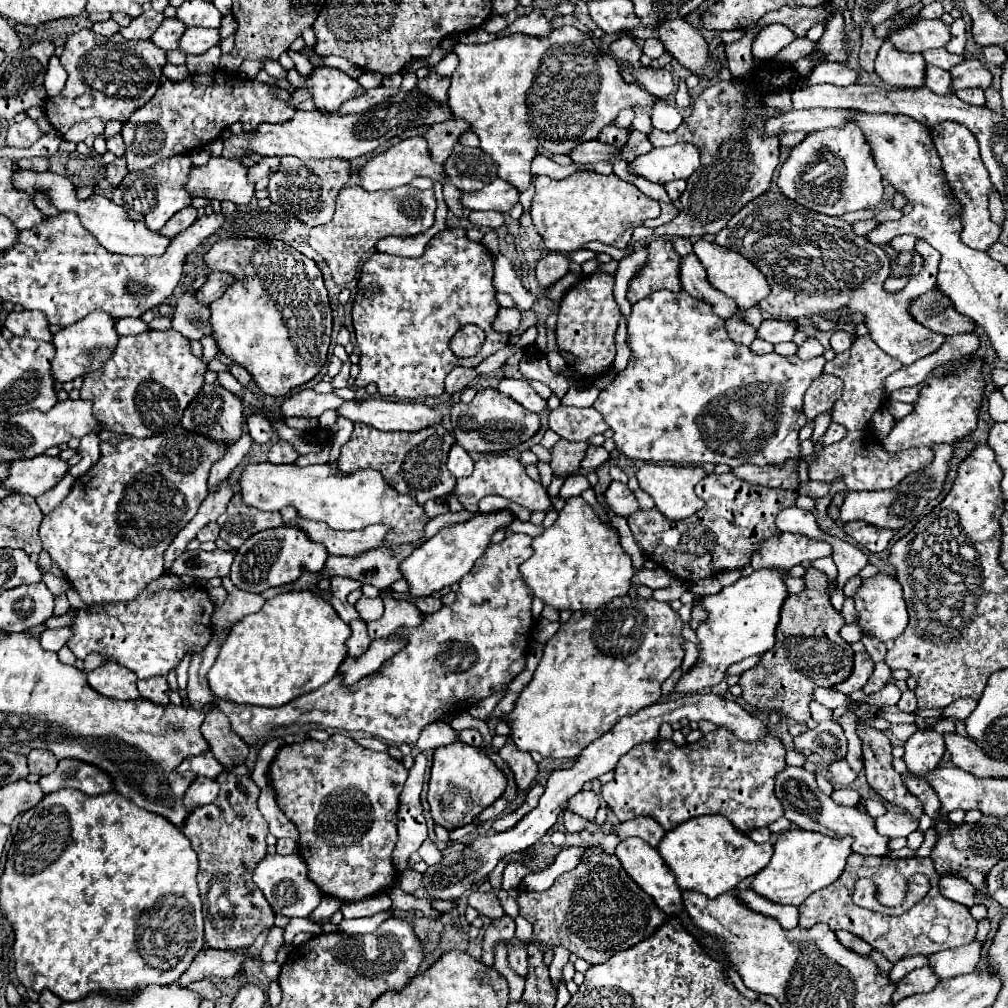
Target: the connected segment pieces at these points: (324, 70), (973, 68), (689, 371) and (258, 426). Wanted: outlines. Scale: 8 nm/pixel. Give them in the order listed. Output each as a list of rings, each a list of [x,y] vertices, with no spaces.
[[[317,66],[309,76],[301,76],[297,68],[287,70],[287,82],[297,90],[307,90],[317,110],[327,114],[337,114],[345,100],[357,98],[365,88],[337,68]]]
[[[963,60],[959,66],[953,66],[951,70],[953,76],[953,88],[963,90],[963,88],[989,88],[991,86],[991,72],[989,68],[979,62],[979,60]]]
[[[657,290],[633,304],[627,330],[631,360],[593,404],[615,432],[613,440],[617,450],[625,456],[645,462],[711,462],[731,468],[741,464],[781,468],[787,460],[803,458],[801,440],[797,436],[807,424],[803,394],[811,382],[823,374],[825,356],[801,360],[797,356],[779,356],[777,352],[755,354],[749,346],[737,346],[737,342],[731,342],[725,320],[713,312],[713,306],[693,298],[685,290]]]
[[[261,414],[249,416],[247,426],[249,426],[249,434],[251,434],[251,438],[253,438],[255,444],[261,444],[263,446],[263,444],[269,444],[271,442],[273,428],[271,428],[271,424],[269,424],[269,420],[265,416],[261,416]]]

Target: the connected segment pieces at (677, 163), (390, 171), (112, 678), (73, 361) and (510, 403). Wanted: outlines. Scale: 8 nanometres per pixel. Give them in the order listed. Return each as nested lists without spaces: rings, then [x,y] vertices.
[[[683,142],[669,148],[653,148],[649,154],[633,160],[629,166],[637,176],[657,184],[689,178],[699,168],[699,146]]]
[[[419,136],[401,140],[399,144],[371,156],[371,160],[363,168],[357,170],[357,176],[359,176],[359,186],[365,188],[365,190],[391,190],[391,188],[409,184],[415,176],[429,176],[431,180],[441,180],[443,182],[443,192],[445,192],[445,202],[451,208],[451,212],[455,216],[461,216],[461,212],[463,212],[463,206],[459,204],[459,190],[447,182],[443,166],[431,162],[427,142],[423,138],[419,138]]]
[[[105,662],[91,674],[87,674],[89,686],[93,686],[103,696],[111,698],[139,698],[135,672],[119,666],[117,662]]]
[[[93,312],[93,314],[87,314],[85,318],[81,318],[79,322],[61,328],[53,336],[53,346],[55,346],[57,354],[53,358],[51,372],[53,372],[55,382],[63,384],[63,382],[73,380],[75,376],[83,376],[87,372],[97,370],[111,356],[111,352],[113,352],[113,348],[115,348],[115,344],[119,340],[113,324],[115,324],[115,320],[109,314]]]
[[[485,388],[479,390],[469,404],[459,402],[451,408],[451,426],[457,444],[463,446],[467,452],[479,452],[479,450],[503,452],[529,440],[539,430],[539,416],[527,412],[523,406],[519,406],[515,400],[507,398],[499,390]]]

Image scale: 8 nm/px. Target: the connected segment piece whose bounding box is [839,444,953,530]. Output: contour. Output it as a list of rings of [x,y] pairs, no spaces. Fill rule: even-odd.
[[[939,444],[933,448],[935,450],[935,460],[929,468],[915,472],[911,476],[907,476],[905,480],[901,480],[897,484],[897,488],[891,490],[879,490],[879,492],[849,492],[843,506],[841,506],[841,514],[839,520],[841,522],[849,522],[849,520],[863,520],[871,526],[879,526],[879,528],[889,528],[889,530],[899,530],[905,524],[909,524],[911,520],[915,520],[925,506],[939,494],[943,480],[945,480],[945,472],[947,472],[947,464],[953,456],[953,448],[947,444]]]

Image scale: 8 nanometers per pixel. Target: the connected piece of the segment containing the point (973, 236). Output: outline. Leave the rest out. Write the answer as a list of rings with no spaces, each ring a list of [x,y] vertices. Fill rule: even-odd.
[[[943,122],[939,126],[933,126],[931,136],[933,136],[935,148],[941,156],[947,184],[949,184],[951,192],[955,194],[957,202],[961,204],[961,222],[963,222],[961,242],[975,248],[975,250],[987,250],[988,246],[998,241],[1001,227],[990,219],[989,196],[995,190],[995,186],[989,180],[987,168],[983,166],[983,160],[979,156],[977,140],[965,126],[957,124],[957,122]]]

